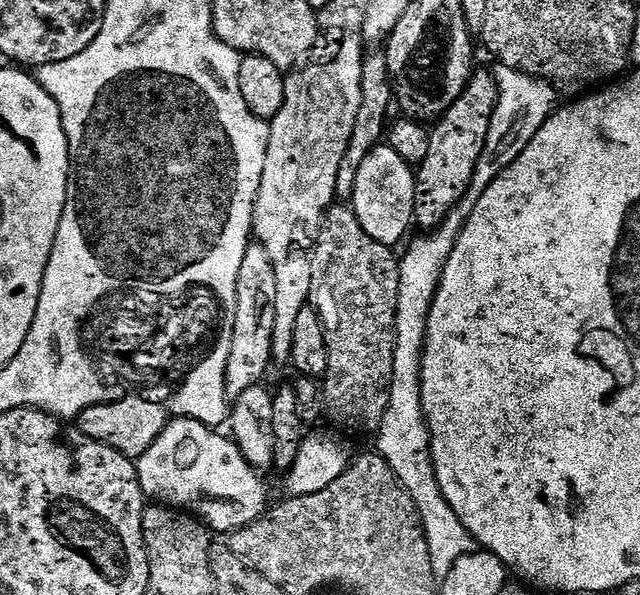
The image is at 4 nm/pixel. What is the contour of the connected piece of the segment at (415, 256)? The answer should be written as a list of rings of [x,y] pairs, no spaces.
[[[502,68],[500,72],[500,95],[498,105],[492,114],[492,122],[488,130],[488,142],[484,146],[484,154],[480,154],[480,162],[474,171],[472,182],[464,194],[464,198],[451,210],[448,218],[439,228],[429,234],[422,234],[419,240],[411,239],[405,245],[406,253],[399,259],[399,308],[395,318],[394,369],[388,396],[387,412],[383,422],[376,431],[378,445],[376,451],[392,466],[396,478],[408,490],[412,502],[416,502],[418,513],[426,525],[426,537],[430,539],[431,549],[437,555],[434,567],[439,577],[448,574],[452,566],[469,552],[479,551],[480,545],[474,541],[472,534],[456,518],[452,506],[442,497],[438,488],[438,479],[434,476],[434,460],[430,457],[430,431],[426,425],[426,415],[422,409],[422,351],[426,345],[428,330],[428,314],[432,310],[432,302],[436,298],[436,290],[440,286],[440,278],[444,274],[444,266],[448,266],[448,258],[452,258],[452,250],[476,206],[480,202],[480,194],[496,182],[496,178],[536,138],[536,134],[544,126],[544,122],[556,110],[556,93],[553,84],[537,80],[523,72],[511,68]]]

